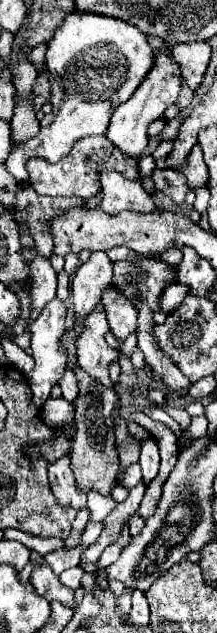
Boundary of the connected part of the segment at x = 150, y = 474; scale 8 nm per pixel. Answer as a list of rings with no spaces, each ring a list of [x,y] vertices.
[[[148,439],[148,441],[142,443],[140,465],[142,465],[142,473],[144,473],[144,483],[146,483],[146,487],[148,487],[150,481],[156,479],[158,467],[160,467],[160,455],[158,455],[158,445],[156,445],[156,441]]]

